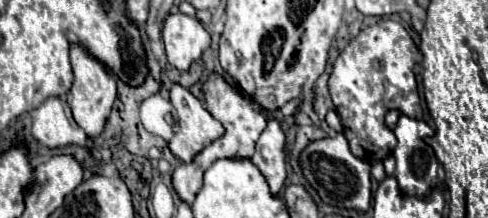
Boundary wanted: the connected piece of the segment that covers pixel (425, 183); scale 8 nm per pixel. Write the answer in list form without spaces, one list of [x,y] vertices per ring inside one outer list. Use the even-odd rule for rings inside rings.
[[[405,114],[399,116],[397,124],[395,124],[395,136],[399,140],[397,148],[393,150],[393,156],[397,160],[397,168],[395,168],[395,178],[399,178],[399,186],[403,186],[403,194],[429,194],[431,188],[437,184],[437,156],[433,152],[433,148],[425,142],[427,136],[431,136],[433,130],[423,122],[423,120],[415,120],[409,118]]]

